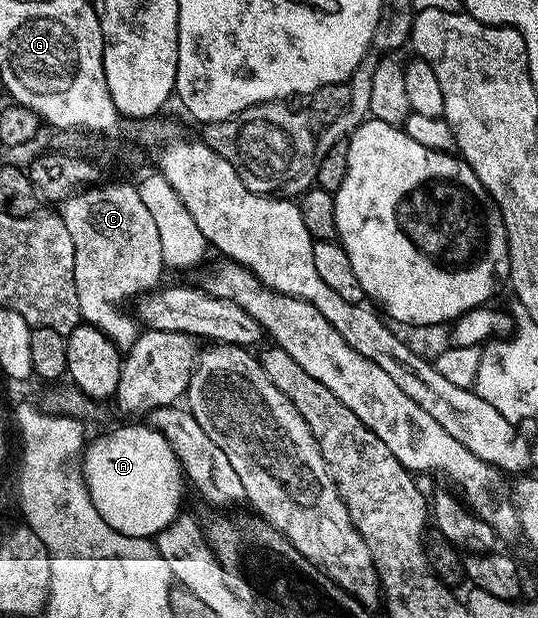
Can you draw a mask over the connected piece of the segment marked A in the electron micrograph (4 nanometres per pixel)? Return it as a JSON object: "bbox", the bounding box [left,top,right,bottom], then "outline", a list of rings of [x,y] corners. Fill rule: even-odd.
{"bbox":[82,425,184,539],"outline":[[[143,425],[143,427],[122,427],[119,431],[112,432],[111,435],[100,436],[95,443],[87,442],[82,452],[82,476],[84,477],[85,487],[90,494],[90,503],[96,505],[96,513],[99,519],[106,520],[106,526],[116,529],[121,535],[127,535],[133,539],[150,539],[151,537],[156,537],[165,527],[170,526],[183,510],[182,483],[184,487],[184,476],[182,466],[176,457],[176,453],[172,453],[172,449],[168,445],[168,441],[165,437],[149,425]]]}

